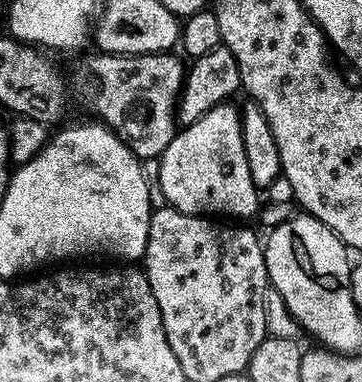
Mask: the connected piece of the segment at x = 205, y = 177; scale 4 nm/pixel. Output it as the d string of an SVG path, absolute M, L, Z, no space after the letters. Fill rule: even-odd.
M229 101L220 103L216 108L204 112L200 120L190 126L182 126L175 133L168 148L160 155L158 171L160 172L160 188L164 192L166 202L171 207L185 214L199 216L218 216L227 214L230 220L253 219L260 209L259 187L254 185L252 172L248 172L248 156L244 156L244 140L242 139L242 116L239 107Z

